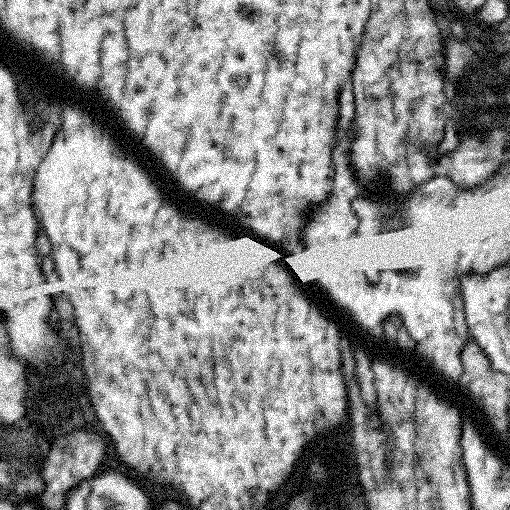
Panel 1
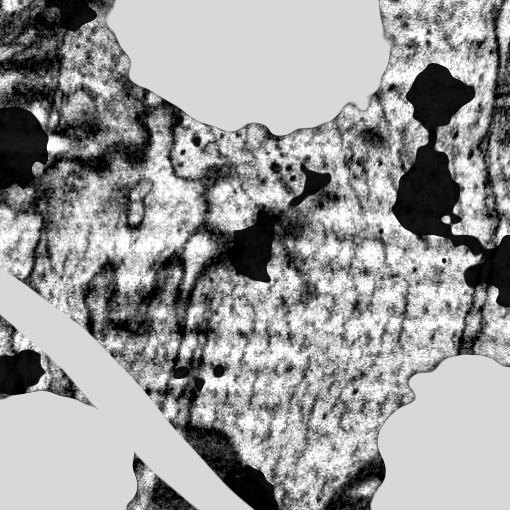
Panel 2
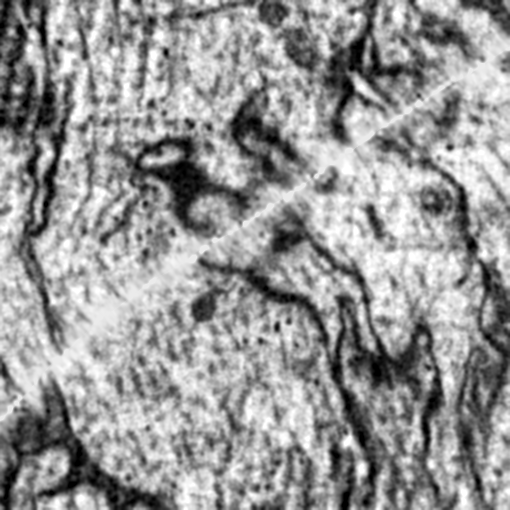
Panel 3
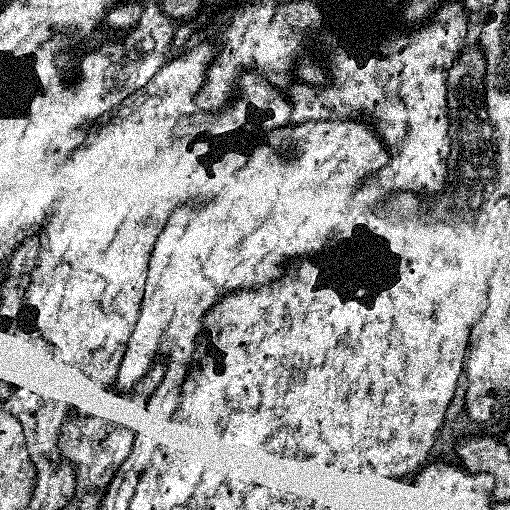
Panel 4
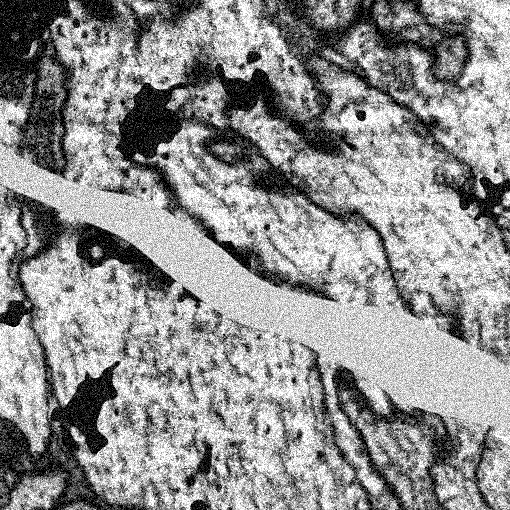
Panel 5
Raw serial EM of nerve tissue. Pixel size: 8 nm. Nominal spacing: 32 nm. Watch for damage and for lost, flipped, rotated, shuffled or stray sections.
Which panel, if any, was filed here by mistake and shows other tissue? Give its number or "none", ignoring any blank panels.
none

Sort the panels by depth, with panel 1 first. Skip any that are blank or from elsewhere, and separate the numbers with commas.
1, 2, 3, 5, 4

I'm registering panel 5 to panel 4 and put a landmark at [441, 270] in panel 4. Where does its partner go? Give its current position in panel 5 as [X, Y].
[76, 295]

